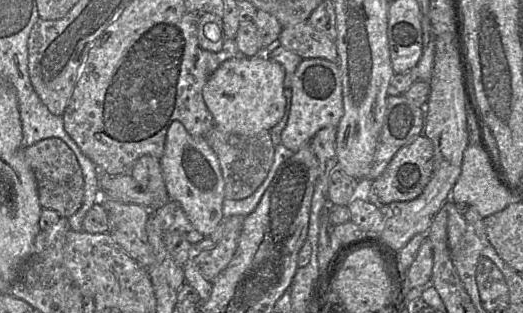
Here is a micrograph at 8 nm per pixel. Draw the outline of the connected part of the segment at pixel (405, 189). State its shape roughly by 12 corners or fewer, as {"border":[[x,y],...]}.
{"border":[[433,143],[401,147],[372,181],[367,201],[381,209],[417,198],[430,181]]}

